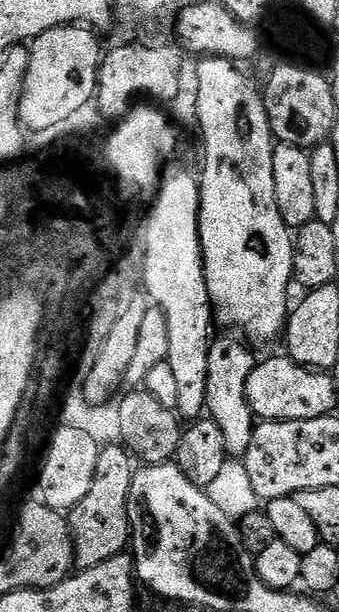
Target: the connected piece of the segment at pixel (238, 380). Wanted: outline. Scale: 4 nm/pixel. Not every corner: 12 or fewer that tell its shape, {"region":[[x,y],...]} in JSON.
{"region":[[224,335],[209,342],[206,411],[232,457],[250,447],[246,381],[258,359]]}

